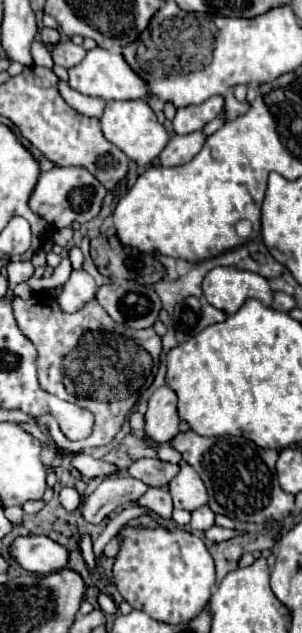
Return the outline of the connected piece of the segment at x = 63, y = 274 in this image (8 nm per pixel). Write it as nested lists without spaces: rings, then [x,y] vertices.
[[[63,258],[61,260],[61,264],[54,269],[54,272],[51,277],[45,278],[37,278],[32,276],[28,280],[29,286],[34,291],[42,290],[42,289],[54,289],[57,286],[62,286],[69,280],[69,274],[71,274],[71,262],[69,262],[69,258]]]

